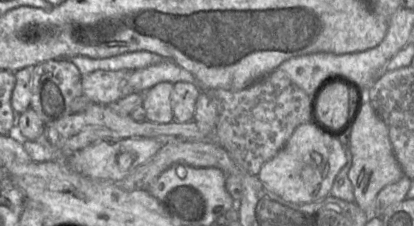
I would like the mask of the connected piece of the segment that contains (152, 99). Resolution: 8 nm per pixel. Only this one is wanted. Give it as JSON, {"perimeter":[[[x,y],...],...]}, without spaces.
{"perimeter":[[[160,82],[144,93],[142,106],[147,121],[166,124],[174,120],[171,106],[172,89],[172,83]]]}

